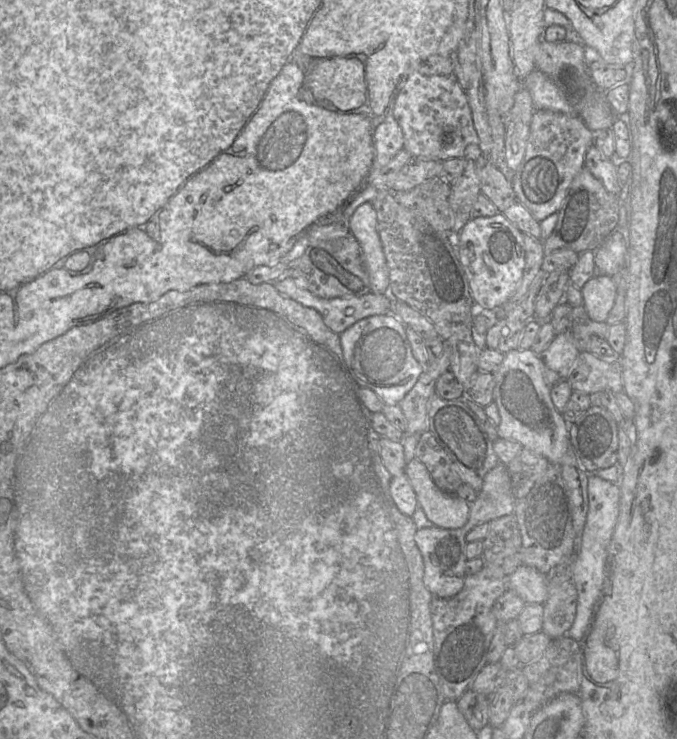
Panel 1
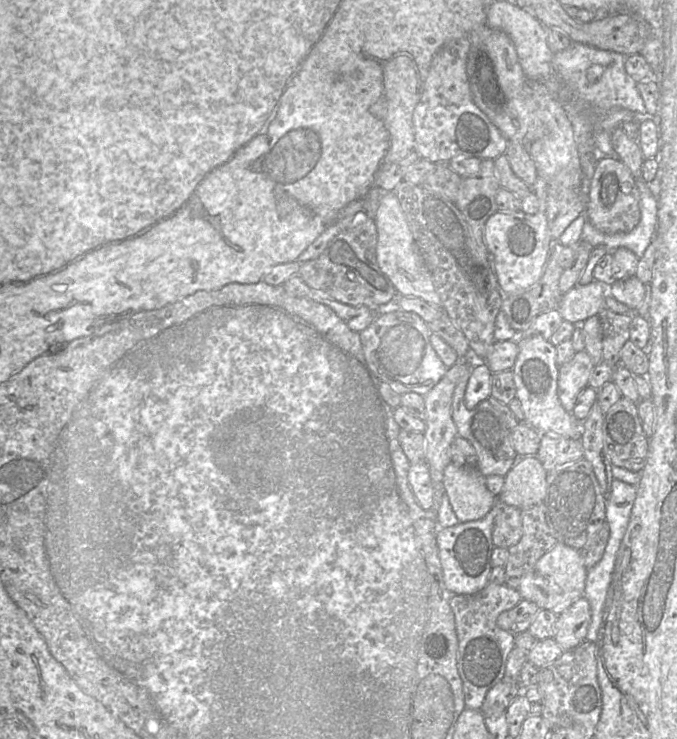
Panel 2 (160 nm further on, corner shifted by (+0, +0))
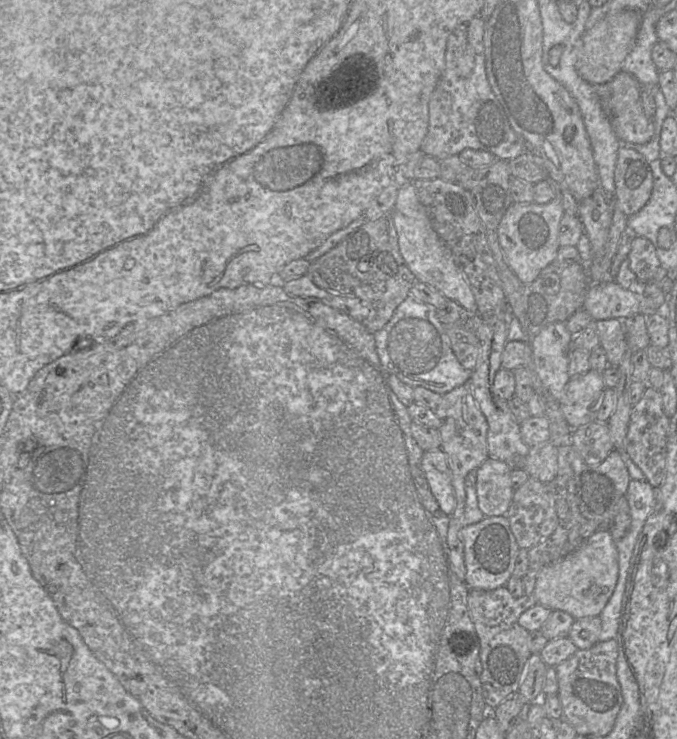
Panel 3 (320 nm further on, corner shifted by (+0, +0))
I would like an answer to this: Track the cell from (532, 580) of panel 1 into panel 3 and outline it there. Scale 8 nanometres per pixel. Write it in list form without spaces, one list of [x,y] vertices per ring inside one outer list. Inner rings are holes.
[[[608,530],[587,538],[576,550],[561,560],[541,568],[536,573],[533,597],[551,610],[568,613],[574,619],[599,617],[611,598],[619,577],[616,541]]]

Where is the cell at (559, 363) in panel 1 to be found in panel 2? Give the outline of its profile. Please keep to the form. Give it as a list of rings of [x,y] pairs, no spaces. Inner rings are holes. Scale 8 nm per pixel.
[[[578,351],[570,361],[559,366],[558,398],[568,413],[572,413],[579,393],[588,386],[594,365],[586,352]]]

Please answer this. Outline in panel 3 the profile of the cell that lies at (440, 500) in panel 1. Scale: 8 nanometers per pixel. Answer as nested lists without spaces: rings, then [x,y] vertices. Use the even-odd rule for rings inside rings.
[[[487,459],[476,469],[478,507],[485,517],[505,515],[512,502],[512,469],[504,462]]]

